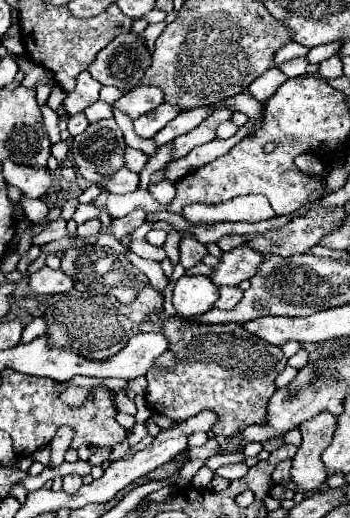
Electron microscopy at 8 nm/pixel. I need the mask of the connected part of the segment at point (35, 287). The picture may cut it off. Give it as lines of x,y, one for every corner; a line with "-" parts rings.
43,267
35,271
29,277
29,289
37,295
53,295
53,293
65,293
73,287
73,279
65,275
63,271
53,271
51,267

